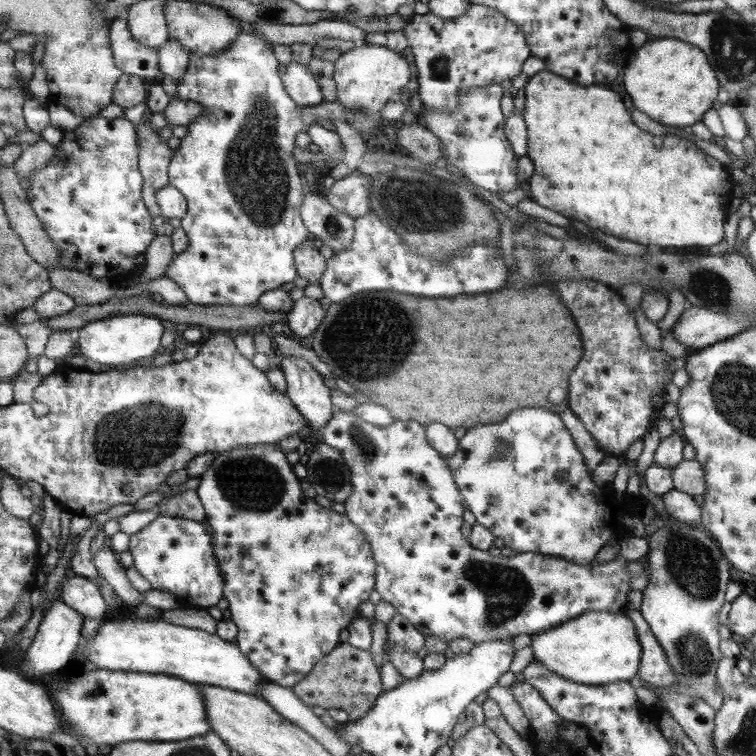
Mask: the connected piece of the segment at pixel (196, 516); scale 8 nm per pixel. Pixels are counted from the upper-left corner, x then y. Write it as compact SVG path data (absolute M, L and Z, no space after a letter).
M195 485L185 486L176 497L164 499L158 503L158 506L159 516L206 522L205 509L198 497Z

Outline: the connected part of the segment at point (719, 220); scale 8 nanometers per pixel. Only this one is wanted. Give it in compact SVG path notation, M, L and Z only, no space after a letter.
M547 69L528 78L525 88L525 109L522 117L524 117L526 128L528 128L528 156L532 158L534 166L536 166L534 174L529 178L530 192L532 192L531 200L546 209L566 216L566 218L574 218L578 222L584 222L586 226L590 226L594 230L600 230L608 236L616 236L620 240L632 240L632 242L640 242L640 244L658 244L658 246L676 246L676 248L695 246L703 250L722 242L724 222L726 222L726 216L728 216L730 202L733 200L732 188L734 188L734 184L732 184L732 178L730 178L728 170L718 160L714 160L712 156L706 156L702 150L698 150L692 144L690 139L685 138L682 140L682 137L678 137L678 135L652 136L652 134L640 130L632 122L630 112L624 108L622 98L612 90L600 88L598 85L584 88Z

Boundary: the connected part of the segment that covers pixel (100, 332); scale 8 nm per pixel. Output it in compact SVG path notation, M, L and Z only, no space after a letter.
M144 312L113 315L91 321L78 329L80 354L98 362L107 370L118 369L118 366L130 366L140 358L150 358L152 354L156 354L156 350L160 348L160 340L164 337L162 321L164 320Z

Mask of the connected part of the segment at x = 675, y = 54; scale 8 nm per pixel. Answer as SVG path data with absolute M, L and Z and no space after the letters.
M672 38L646 42L640 50L634 52L634 58L630 58L630 64L624 68L624 88L632 96L634 106L644 114L648 114L652 120L664 126L692 126L702 120L706 110L712 108L720 90L718 74L708 60L704 52L692 43L672 40Z

